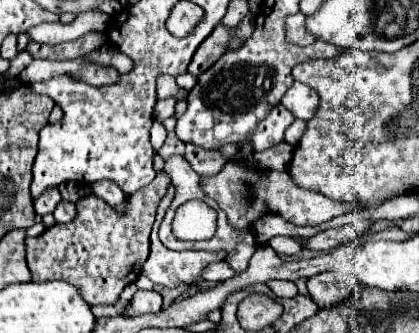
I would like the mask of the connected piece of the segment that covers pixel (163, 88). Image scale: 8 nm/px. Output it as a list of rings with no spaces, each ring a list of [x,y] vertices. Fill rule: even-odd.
[[[161,76],[157,80],[157,98],[159,100],[165,100],[165,98],[171,98],[179,92],[179,86],[175,84],[175,78],[167,78],[167,76]]]

